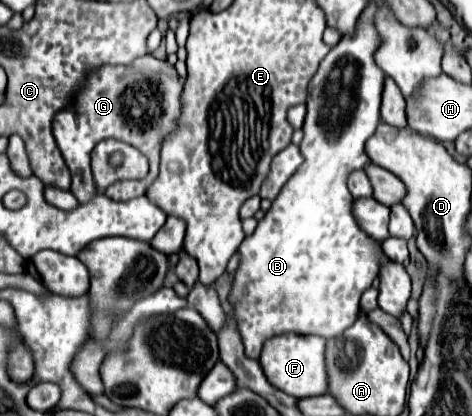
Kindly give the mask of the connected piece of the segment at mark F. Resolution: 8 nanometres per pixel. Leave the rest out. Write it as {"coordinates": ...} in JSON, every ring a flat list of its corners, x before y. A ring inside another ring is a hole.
{"coordinates":[[297,333,277,335,265,341,259,355,261,369,269,383,279,391,285,391,297,399,323,395,327,393,327,375,325,375,325,339,321,337,303,337]]}

